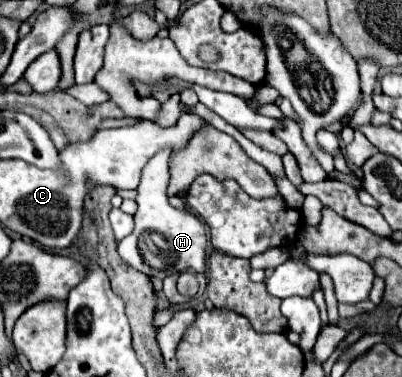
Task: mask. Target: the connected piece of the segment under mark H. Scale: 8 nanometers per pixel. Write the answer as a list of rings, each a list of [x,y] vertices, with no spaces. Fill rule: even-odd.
[[[169,151],[155,153],[143,169],[141,183],[137,187],[137,213],[135,213],[135,231],[119,243],[119,257],[133,269],[165,279],[169,273],[179,273],[183,269],[205,269],[205,227],[201,219],[189,211],[179,211],[169,205],[165,189],[169,181],[167,159]]]

